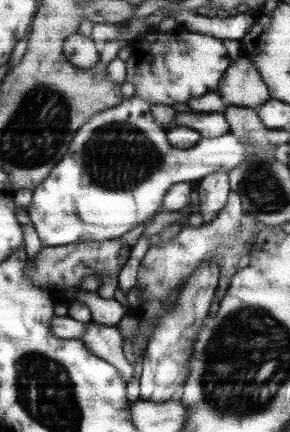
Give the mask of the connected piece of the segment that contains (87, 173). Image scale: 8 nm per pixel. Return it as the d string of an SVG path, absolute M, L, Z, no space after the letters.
M131 96L124 98L124 100L117 106L109 110L97 113L88 121L89 125L85 124L77 132L77 141L73 141L73 149L66 153L66 156L56 165L52 170L52 174L43 180L35 190L33 190L32 204L29 207L28 215L33 222L33 225L40 237L41 243L44 247L57 247L63 245L71 245L73 243L88 242L88 241L105 241L120 238L124 233L131 229L135 229L137 224L148 223L164 205L165 197L174 184L181 182L199 181L203 180L207 175L215 173L215 171L231 171L236 165L248 162L258 152L258 147L254 147L248 141L239 141L233 134L227 133L221 137L215 138L200 138L199 143L195 144L189 149L174 148L168 140L168 132L165 127L155 122L150 112L150 103L139 96Z

